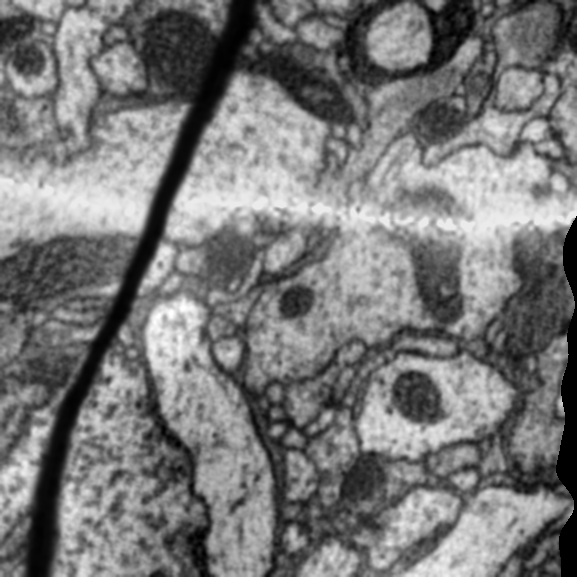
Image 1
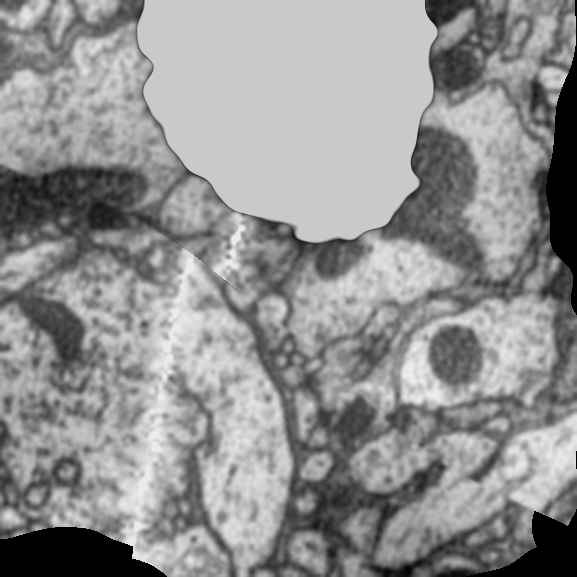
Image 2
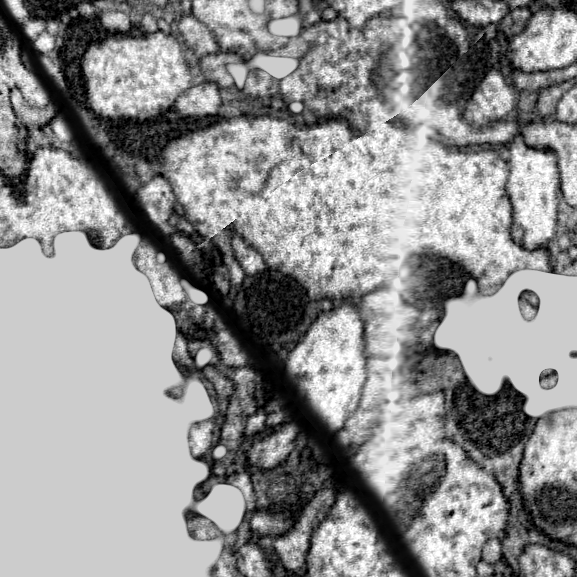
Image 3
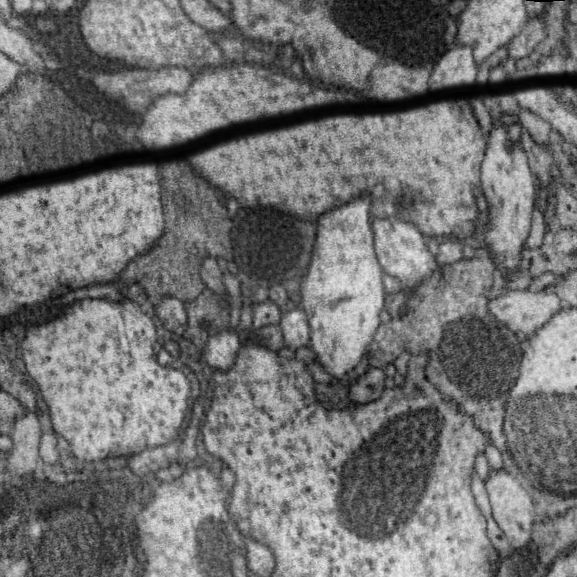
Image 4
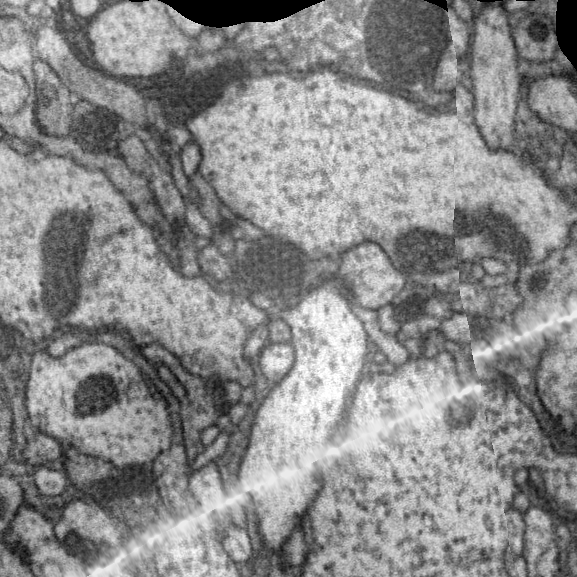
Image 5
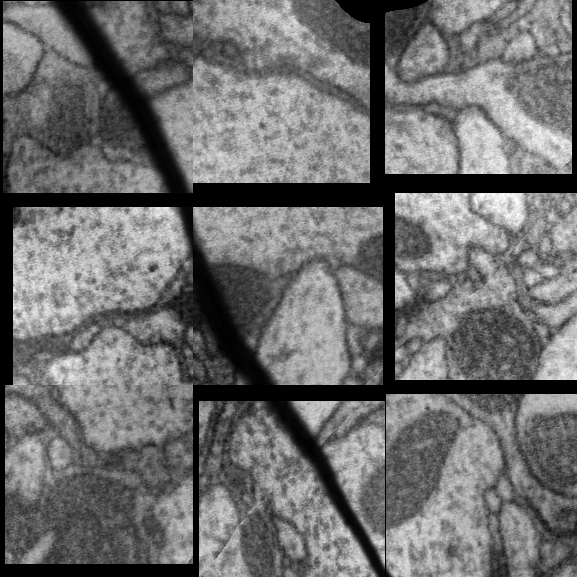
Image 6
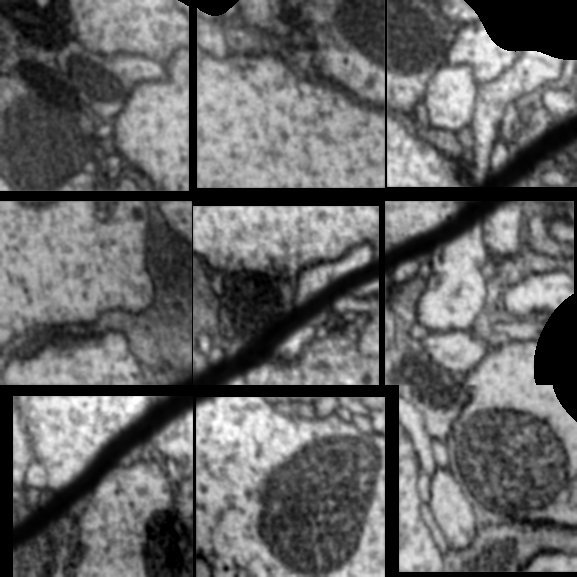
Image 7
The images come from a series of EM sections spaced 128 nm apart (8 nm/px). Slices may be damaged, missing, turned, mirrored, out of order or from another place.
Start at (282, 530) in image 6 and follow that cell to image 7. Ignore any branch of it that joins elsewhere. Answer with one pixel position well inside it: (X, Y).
(200, 574)

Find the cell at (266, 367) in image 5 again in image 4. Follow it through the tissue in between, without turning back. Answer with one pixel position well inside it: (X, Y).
(297, 332)

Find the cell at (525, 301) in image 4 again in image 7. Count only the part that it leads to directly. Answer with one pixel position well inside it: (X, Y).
(459, 352)

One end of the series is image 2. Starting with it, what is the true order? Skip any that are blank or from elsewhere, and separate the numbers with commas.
2, 1, 5, 3, 6, 4, 7

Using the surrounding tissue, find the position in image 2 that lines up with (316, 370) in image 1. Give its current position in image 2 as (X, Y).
(357, 327)

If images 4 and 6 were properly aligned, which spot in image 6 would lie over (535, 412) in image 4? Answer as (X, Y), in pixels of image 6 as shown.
(537, 424)

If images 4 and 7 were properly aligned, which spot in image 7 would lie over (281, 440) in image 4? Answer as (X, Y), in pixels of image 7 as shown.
(220, 441)

